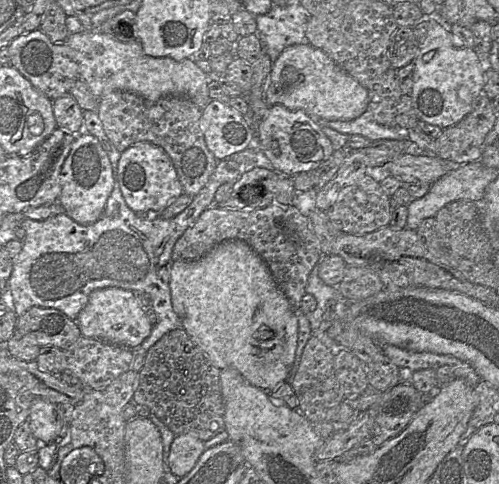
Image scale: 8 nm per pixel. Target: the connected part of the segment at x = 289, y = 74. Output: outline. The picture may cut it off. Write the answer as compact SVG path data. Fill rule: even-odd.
M310 44L286 47L273 62L265 102L281 104L290 110L302 110L309 116L348 121L368 109L368 89L350 76L322 50Z

